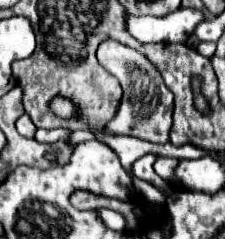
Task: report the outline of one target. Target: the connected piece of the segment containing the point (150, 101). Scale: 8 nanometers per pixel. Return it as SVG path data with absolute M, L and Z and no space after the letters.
M116 40L102 42L98 46L96 56L98 56L100 66L118 78L118 82L124 90L124 96L122 96L124 110L130 110L130 118L140 120L140 138L148 140L148 142L158 142L158 144L168 142L168 132L172 126L174 98L172 98L172 92L166 88L158 70L152 68L152 64L142 54L138 54L134 48L118 44Z

